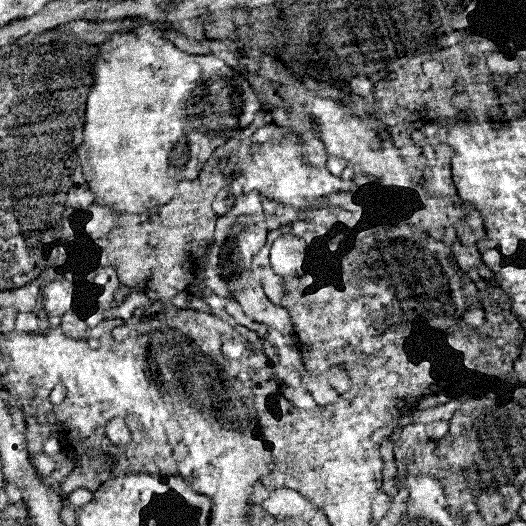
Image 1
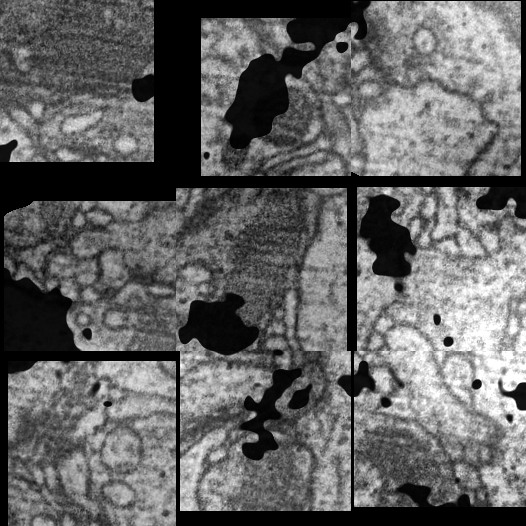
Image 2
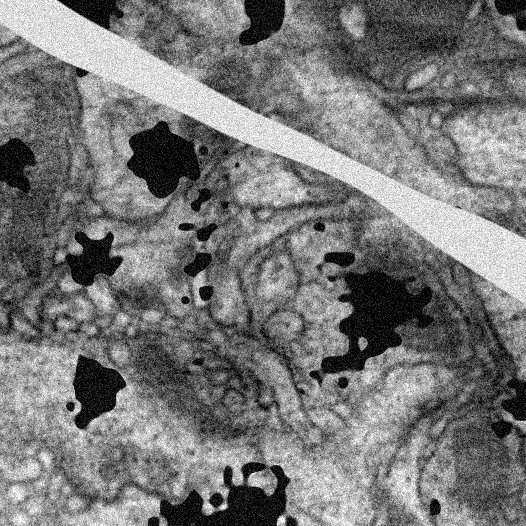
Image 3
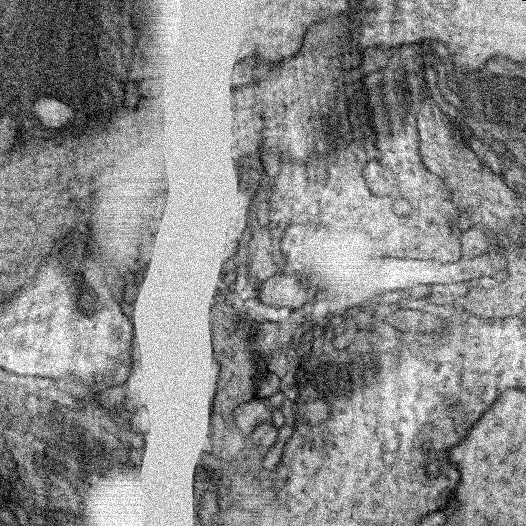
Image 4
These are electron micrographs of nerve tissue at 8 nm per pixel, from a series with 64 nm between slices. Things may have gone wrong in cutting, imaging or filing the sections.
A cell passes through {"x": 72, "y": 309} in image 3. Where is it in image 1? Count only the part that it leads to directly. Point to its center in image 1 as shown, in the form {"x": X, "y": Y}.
{"x": 59, "y": 298}

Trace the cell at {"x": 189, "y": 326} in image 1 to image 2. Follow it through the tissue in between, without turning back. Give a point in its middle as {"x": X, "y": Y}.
{"x": 496, "y": 45}

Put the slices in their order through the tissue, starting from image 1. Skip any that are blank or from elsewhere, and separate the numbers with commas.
1, 2, 3, 4

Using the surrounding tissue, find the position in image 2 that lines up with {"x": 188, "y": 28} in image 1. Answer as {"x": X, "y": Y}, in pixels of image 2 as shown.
{"x": 278, "y": 34}

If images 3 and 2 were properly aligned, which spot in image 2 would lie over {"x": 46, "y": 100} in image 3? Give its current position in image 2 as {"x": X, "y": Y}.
{"x": 283, "y": 221}

